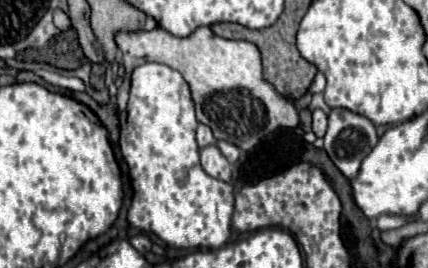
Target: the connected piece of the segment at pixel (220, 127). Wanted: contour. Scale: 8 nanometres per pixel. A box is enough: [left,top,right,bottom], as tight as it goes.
[116,28,298,152]

